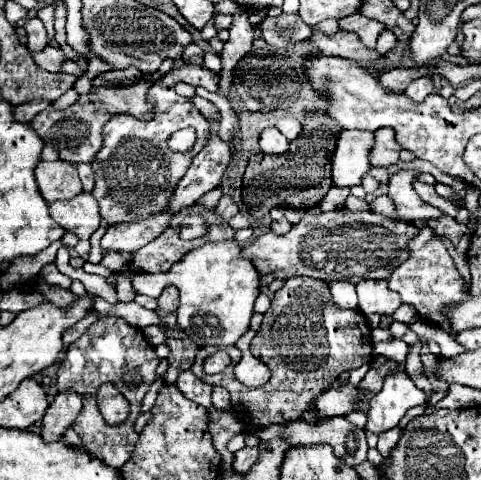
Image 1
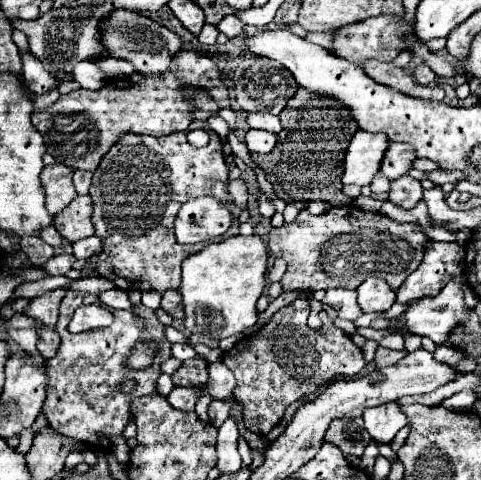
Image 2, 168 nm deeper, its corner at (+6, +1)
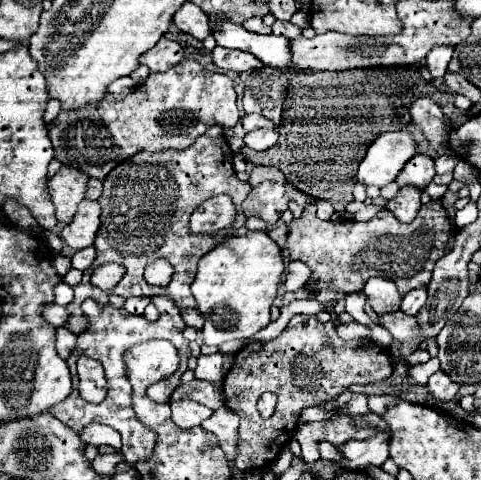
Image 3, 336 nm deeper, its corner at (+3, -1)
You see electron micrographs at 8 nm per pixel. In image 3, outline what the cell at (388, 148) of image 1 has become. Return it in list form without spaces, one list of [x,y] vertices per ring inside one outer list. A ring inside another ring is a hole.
[[[415,154],[399,172],[397,176],[397,184],[399,186],[417,186],[417,188],[425,188],[425,184],[431,182],[431,178],[435,176],[435,168],[433,168],[433,160],[425,154]]]

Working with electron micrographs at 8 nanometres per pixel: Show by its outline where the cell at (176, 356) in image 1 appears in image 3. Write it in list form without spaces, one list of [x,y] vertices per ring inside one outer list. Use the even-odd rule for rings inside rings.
[[[191,380],[187,384],[179,384],[175,388],[175,392],[171,394],[171,400],[183,400],[183,398],[189,398],[189,400],[195,400],[207,408],[221,408],[225,404],[225,398],[223,398],[223,390],[213,384],[213,382],[205,382],[205,380]]]

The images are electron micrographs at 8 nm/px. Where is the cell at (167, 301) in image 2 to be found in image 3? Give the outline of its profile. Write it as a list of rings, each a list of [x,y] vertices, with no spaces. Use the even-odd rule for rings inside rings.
[[[181,308],[181,318],[187,326],[193,326],[195,330],[203,328],[203,316],[197,312],[197,308]]]

